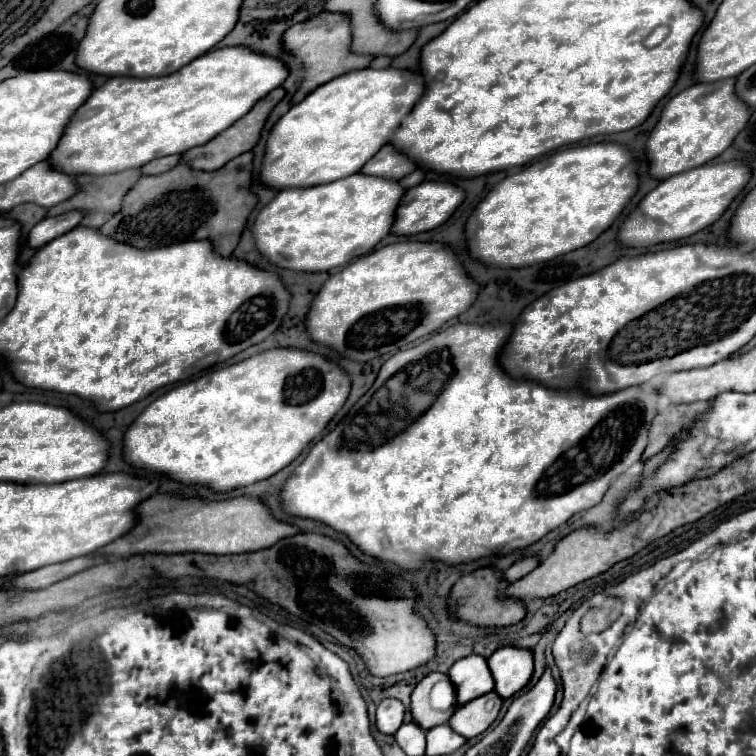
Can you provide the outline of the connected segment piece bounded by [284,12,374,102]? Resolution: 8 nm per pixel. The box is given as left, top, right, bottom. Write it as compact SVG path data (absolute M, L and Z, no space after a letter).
M320 12L318 16L312 16L300 24L294 24L292 28L286 30L284 34L284 46L296 54L302 62L304 74L302 74L302 84L294 96L294 102L300 102L306 98L310 92L314 92L318 86L350 72L356 68L368 68L374 56L358 56L350 52L350 16L342 12Z

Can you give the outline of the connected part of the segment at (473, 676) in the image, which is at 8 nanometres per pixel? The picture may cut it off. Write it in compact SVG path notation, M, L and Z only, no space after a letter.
M470 654L470 656L454 662L448 676L456 688L458 704L466 704L468 700L474 700L474 698L494 690L492 672L488 668L486 658L480 654Z

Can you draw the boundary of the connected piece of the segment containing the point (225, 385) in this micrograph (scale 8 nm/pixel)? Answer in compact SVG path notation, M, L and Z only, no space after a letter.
M272 348L242 362L222 366L172 388L154 400L126 430L124 456L132 466L168 474L180 482L208 484L218 492L274 476L320 436L350 396L352 378L334 360L298 348Z

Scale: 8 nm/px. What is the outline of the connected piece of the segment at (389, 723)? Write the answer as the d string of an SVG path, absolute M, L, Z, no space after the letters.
M386 698L378 704L378 710L376 710L376 726L380 732L384 734L394 734L402 722L404 722L404 714L406 714L406 708L400 700L396 698Z

